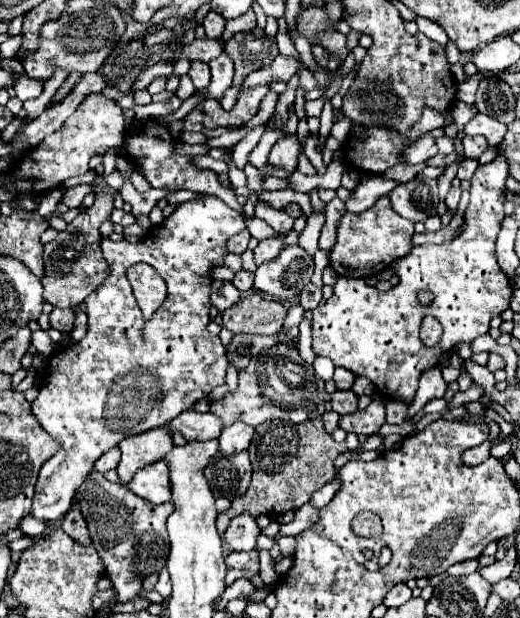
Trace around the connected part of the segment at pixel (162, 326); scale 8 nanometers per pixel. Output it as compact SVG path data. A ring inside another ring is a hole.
M202 195L194 201L180 203L162 225L156 225L150 235L138 243L114 243L108 237L102 241L102 253L112 267L112 275L102 283L102 287L98 287L98 291L88 297L88 331L82 341L50 355L44 369L40 395L32 401L32 413L36 415L38 423L52 435L52 439L60 443L60 451L42 465L30 515L42 521L62 519L64 513L72 507L74 491L94 467L94 459L130 435L166 425L178 413L190 409L198 399L204 399L214 387L224 385L228 367L226 349L220 339L210 335L206 329L210 321L208 295L212 281L208 273L210 267L222 265L222 259L228 253L228 237L240 233L242 229L244 221L238 211L230 209L216 195ZM140 261L152 265L168 283L166 301L146 323L126 279L126 269Z

